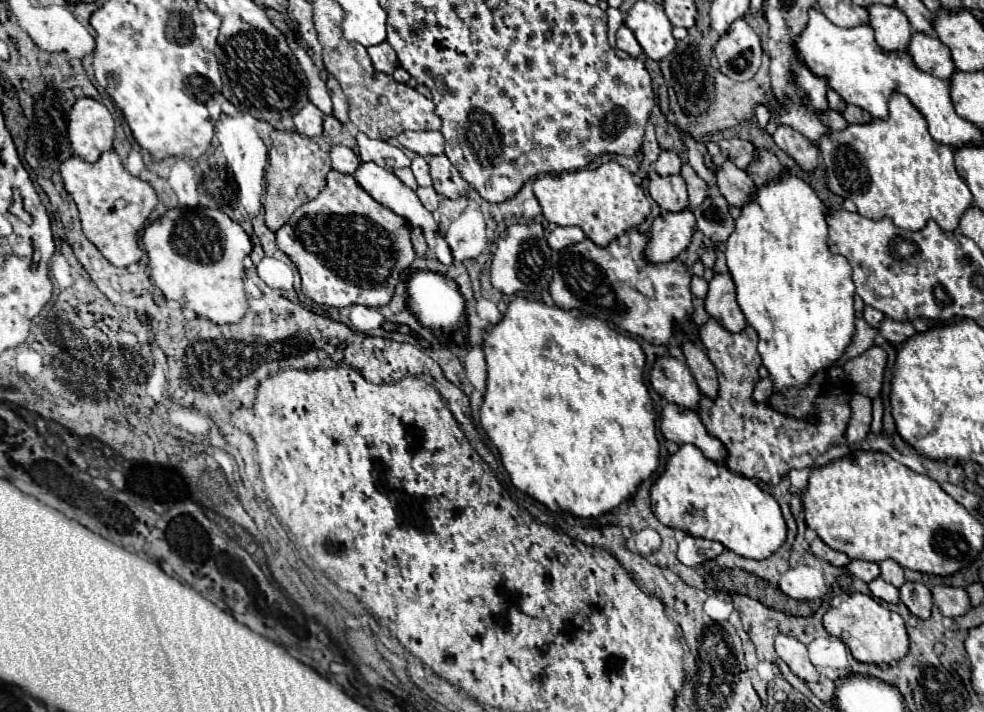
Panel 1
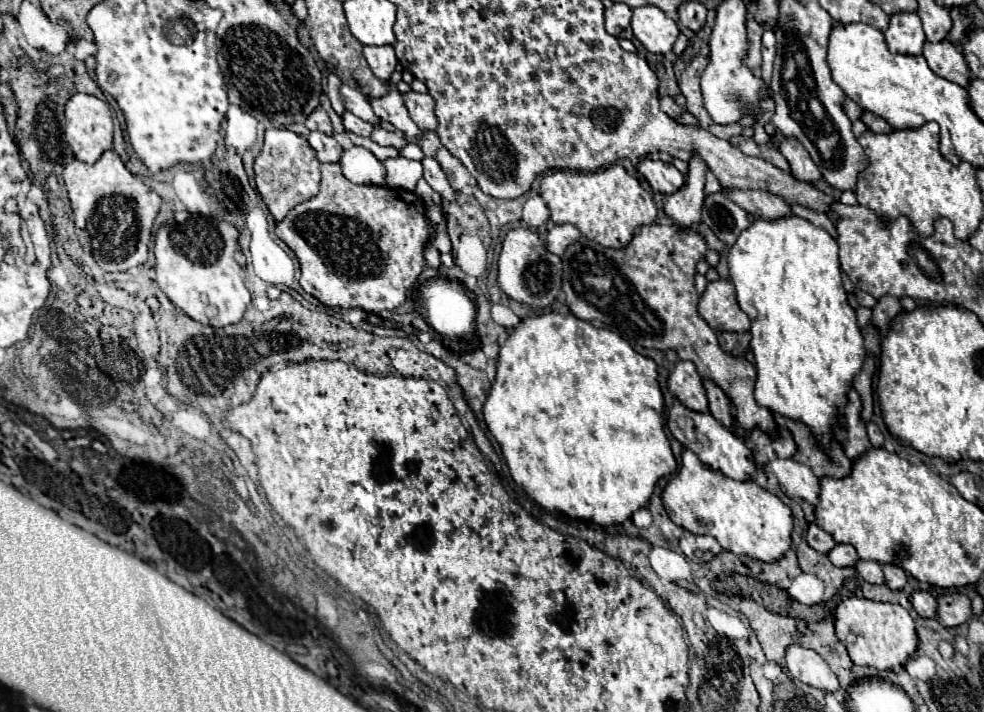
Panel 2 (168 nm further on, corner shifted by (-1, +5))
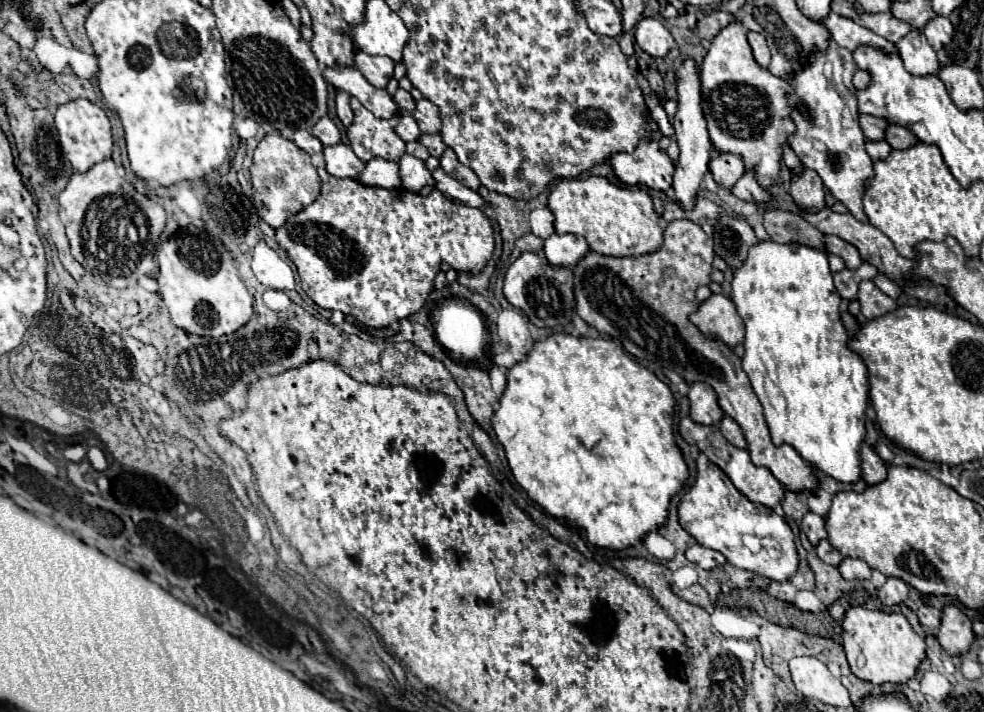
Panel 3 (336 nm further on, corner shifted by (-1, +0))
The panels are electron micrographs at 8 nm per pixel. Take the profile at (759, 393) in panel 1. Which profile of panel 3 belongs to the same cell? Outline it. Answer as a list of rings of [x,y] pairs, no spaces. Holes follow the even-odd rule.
[[[691,220],[669,222],[669,226],[665,228],[665,242],[663,242],[661,250],[653,252],[653,254],[643,254],[637,258],[611,258],[611,256],[591,252],[573,268],[577,314],[589,326],[597,328],[599,332],[609,334],[615,340],[623,338],[623,342],[625,342],[623,348],[629,354],[633,354],[635,358],[659,362],[663,368],[675,370],[687,384],[695,384],[695,382],[709,384],[715,390],[723,412],[729,418],[733,418],[739,424],[739,428],[743,430],[745,440],[749,444],[749,454],[751,454],[753,464],[769,468],[771,474],[791,492],[813,492],[815,488],[819,488],[817,472],[795,452],[793,446],[783,444],[777,448],[771,442],[761,402],[757,400],[757,396],[751,388],[751,382],[749,382],[745,370],[741,368],[741,360],[735,358],[735,352],[715,340],[703,338],[703,334],[699,332],[699,328],[693,322],[689,322],[689,336],[687,336],[687,318],[691,312],[695,312],[699,308],[699,304],[695,300],[695,290],[701,284],[711,284],[713,258],[715,258],[713,240],[703,232],[701,226],[697,226]]]

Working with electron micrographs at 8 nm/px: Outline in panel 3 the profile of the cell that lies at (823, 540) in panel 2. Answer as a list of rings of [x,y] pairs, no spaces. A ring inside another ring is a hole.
[[[807,512],[807,514],[803,516],[801,528],[803,528],[803,532],[807,534],[807,538],[809,538],[809,542],[811,542],[813,546],[817,546],[819,540],[827,538],[825,518],[823,518],[823,516],[817,516],[817,514],[813,514],[813,512]]]

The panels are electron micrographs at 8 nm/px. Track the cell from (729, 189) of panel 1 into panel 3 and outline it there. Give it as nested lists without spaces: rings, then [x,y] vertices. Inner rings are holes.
[[[769,208],[765,210],[763,226],[773,242],[805,244],[809,248],[821,248],[825,252],[825,244],[823,244],[825,234],[819,232],[815,226],[811,226],[801,214],[791,214],[791,212]]]

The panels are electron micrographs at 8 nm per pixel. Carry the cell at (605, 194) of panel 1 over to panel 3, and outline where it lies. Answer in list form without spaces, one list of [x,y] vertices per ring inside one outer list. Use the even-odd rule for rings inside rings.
[[[587,176],[587,178],[565,178],[559,180],[553,192],[549,194],[549,210],[555,216],[555,232],[557,234],[579,234],[587,240],[589,248],[597,254],[605,256],[641,256],[649,252],[657,252],[663,244],[663,222],[659,214],[653,210],[651,196],[637,186],[615,186],[603,176]]]

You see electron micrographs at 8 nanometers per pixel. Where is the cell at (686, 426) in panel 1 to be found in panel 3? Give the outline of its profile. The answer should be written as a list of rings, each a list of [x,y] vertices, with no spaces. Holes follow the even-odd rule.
[[[683,398],[683,402],[679,404],[681,406],[681,424],[679,424],[679,432],[681,432],[681,436],[691,444],[691,446],[697,446],[701,452],[705,452],[707,454],[707,458],[711,460],[711,462],[715,462],[731,480],[733,480],[733,484],[735,484],[735,488],[741,492],[741,494],[745,494],[749,500],[753,500],[753,502],[757,502],[757,504],[763,504],[763,506],[767,506],[767,508],[775,508],[777,504],[781,504],[781,500],[783,500],[783,496],[785,496],[785,490],[783,490],[783,486],[779,484],[779,480],[767,470],[767,468],[757,468],[753,462],[751,462],[751,456],[749,456],[749,452],[747,450],[741,450],[741,448],[735,448],[735,446],[731,446],[725,438],[723,438],[723,434],[721,434],[721,430],[719,430],[719,426],[701,426],[701,432],[697,432],[697,424],[687,416],[687,398]]]

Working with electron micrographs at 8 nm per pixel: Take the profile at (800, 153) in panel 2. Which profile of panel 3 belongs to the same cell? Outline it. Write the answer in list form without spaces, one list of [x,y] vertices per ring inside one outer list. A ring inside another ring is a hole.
[[[809,168],[791,180],[791,196],[801,212],[817,212],[825,208],[825,186],[817,172]]]

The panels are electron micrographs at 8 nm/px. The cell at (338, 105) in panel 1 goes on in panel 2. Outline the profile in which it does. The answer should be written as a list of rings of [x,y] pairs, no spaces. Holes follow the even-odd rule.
[[[341,85],[341,99],[343,99],[347,111],[351,111],[353,115],[357,115],[357,117],[363,119],[363,121],[369,121],[369,123],[375,123],[375,125],[377,125],[379,119],[375,117],[369,101],[367,101],[361,93],[349,89],[347,85]]]

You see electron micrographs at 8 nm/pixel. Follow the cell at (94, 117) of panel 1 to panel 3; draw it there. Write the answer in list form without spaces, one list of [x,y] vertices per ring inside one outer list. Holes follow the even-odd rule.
[[[71,100],[67,104],[61,104],[55,114],[55,128],[59,134],[63,159],[71,162],[73,170],[87,172],[93,164],[111,156],[111,148],[113,148],[111,124],[101,106],[89,100]]]

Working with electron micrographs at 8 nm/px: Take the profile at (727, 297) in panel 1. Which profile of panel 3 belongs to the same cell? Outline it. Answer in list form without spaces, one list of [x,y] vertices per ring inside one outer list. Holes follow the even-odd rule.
[[[713,294],[709,300],[705,300],[695,314],[689,316],[689,320],[709,338],[717,338],[729,348],[735,348],[743,342],[745,336],[745,324],[741,316],[735,310],[735,304],[731,298],[723,294]]]

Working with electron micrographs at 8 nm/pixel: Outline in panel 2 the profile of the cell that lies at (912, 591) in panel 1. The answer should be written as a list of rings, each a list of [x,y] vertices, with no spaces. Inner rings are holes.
[[[913,591],[913,593],[911,593],[911,605],[913,605],[913,609],[915,609],[921,617],[935,617],[937,601],[935,601],[935,597],[929,595],[927,591]]]

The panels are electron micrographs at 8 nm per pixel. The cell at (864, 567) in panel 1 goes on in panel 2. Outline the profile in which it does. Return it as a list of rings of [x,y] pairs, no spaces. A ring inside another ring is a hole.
[[[837,545],[827,553],[827,557],[835,567],[855,567],[859,561],[859,555],[853,545]]]

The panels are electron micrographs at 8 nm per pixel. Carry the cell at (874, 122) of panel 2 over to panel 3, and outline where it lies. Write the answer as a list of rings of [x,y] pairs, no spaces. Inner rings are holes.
[[[897,124],[887,126],[887,130],[885,130],[885,140],[887,140],[895,150],[905,150],[905,148],[911,148],[911,146],[915,146],[915,144],[919,142],[917,136],[913,136],[913,132],[909,132],[907,128],[897,126]]]

